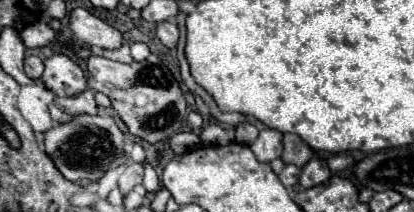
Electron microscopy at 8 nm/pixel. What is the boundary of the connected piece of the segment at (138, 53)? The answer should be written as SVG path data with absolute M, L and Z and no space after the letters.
M135 42L135 44L131 46L131 56L133 56L135 62L143 62L143 60L147 60L149 54L151 54L151 52L149 52L149 46L143 44L143 42Z

